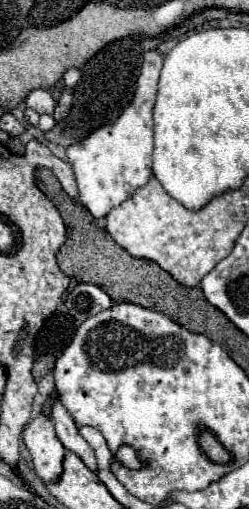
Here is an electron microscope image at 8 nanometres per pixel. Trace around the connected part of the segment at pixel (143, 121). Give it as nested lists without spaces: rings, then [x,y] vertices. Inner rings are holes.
[[[146,50],[142,58],[134,96],[116,122],[92,130],[82,142],[66,148],[66,156],[78,184],[78,200],[96,220],[106,218],[112,208],[134,196],[134,192],[152,176],[152,108],[164,56],[158,50]]]

